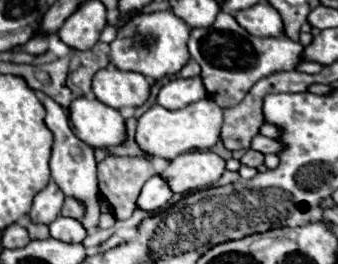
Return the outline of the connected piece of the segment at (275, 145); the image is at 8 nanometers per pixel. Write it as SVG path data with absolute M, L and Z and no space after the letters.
M256 136L252 140L252 148L262 152L262 154L270 154L270 152L282 152L286 148L286 144L282 144L280 140L272 140L266 136Z

